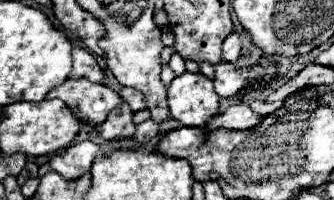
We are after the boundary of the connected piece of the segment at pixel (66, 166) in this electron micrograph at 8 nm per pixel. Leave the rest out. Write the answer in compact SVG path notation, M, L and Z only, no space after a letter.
M80 142L80 144L66 148L64 152L58 152L56 156L52 156L50 168L54 172L58 172L60 176L64 176L68 182L74 182L80 176L84 176L86 172L90 172L90 168L98 156L104 156L104 152L98 144Z

